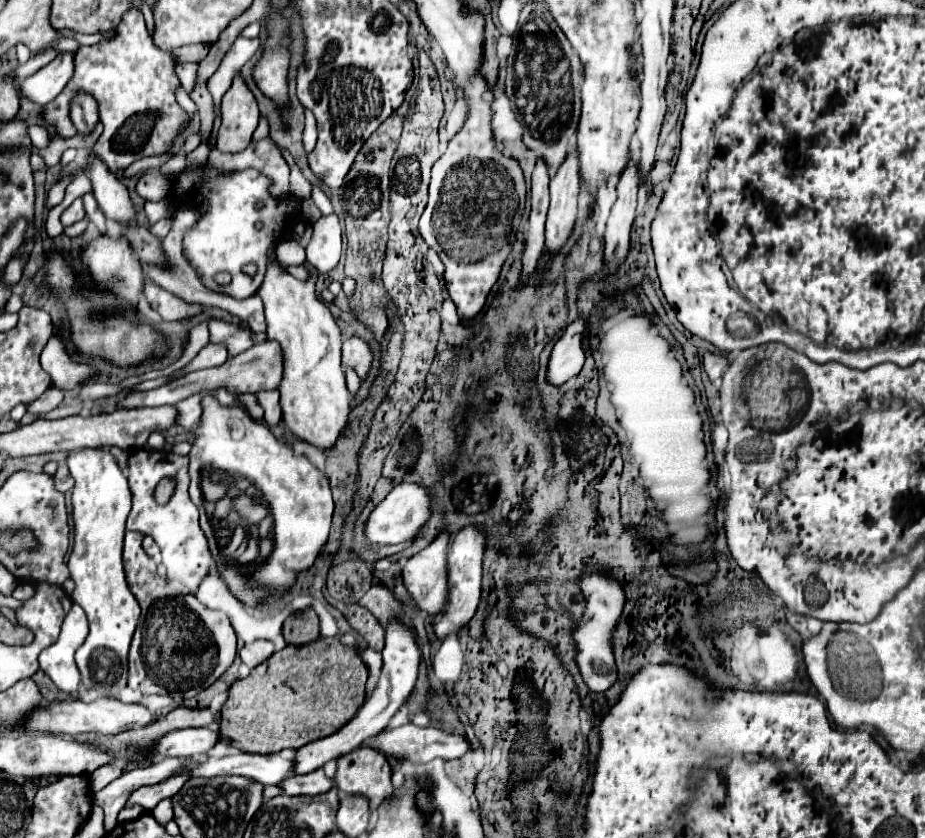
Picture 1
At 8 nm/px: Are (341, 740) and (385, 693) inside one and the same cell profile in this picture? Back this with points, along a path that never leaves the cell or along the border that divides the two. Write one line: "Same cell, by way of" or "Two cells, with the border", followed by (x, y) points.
Same cell, by way of (365, 718)

